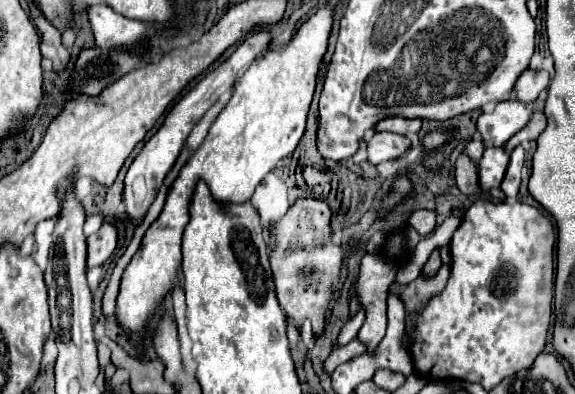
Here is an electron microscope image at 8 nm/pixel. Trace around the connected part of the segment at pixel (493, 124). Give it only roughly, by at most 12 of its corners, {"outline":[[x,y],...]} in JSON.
{"outline":[[520,101],[478,117],[486,147],[502,147],[530,119]]}

